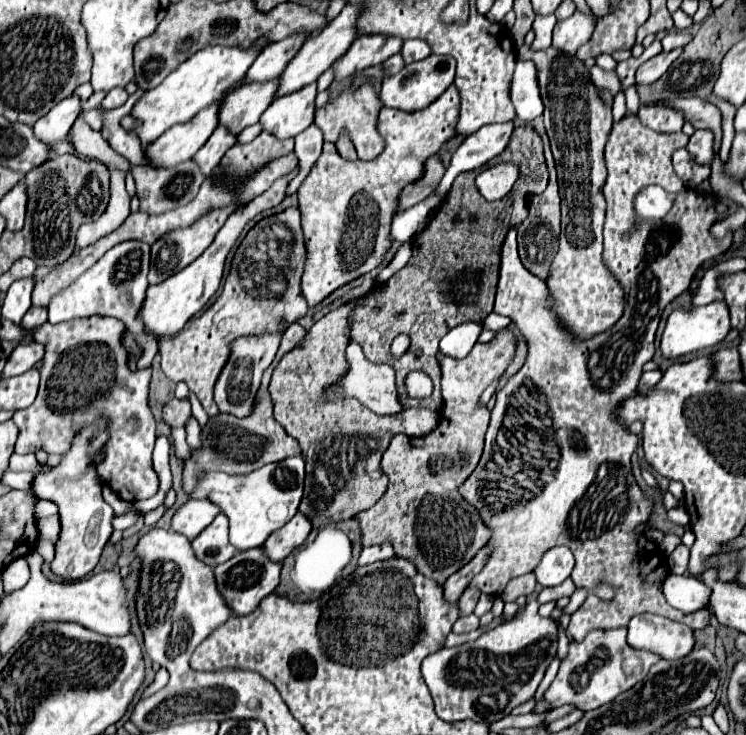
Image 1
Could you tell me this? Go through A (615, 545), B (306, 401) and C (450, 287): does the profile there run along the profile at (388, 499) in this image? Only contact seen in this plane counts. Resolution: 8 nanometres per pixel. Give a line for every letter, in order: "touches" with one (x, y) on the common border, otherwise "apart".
A: touches (469, 476)
B: touches (384, 452)
C: touches (439, 379)

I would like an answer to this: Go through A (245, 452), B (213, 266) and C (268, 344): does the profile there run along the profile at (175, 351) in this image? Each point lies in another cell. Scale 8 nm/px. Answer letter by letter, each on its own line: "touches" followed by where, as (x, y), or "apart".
A: touches (289, 325)
B: touches (171, 335)
C: touches (228, 359)

